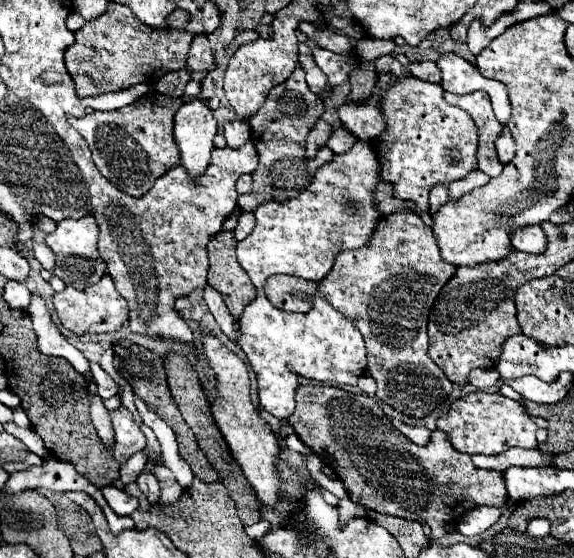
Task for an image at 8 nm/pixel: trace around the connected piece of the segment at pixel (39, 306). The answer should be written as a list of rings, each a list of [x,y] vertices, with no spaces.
[[[39,294],[31,296],[31,304],[27,308],[27,314],[29,314],[29,318],[33,322],[33,330],[37,334],[37,348],[47,356],[61,356],[61,358],[69,360],[71,366],[81,376],[85,376],[87,382],[91,382],[93,376],[91,376],[89,360],[83,356],[83,352],[79,352],[73,344],[69,344],[63,338],[63,334],[57,330],[57,326],[51,320],[45,300]]]

